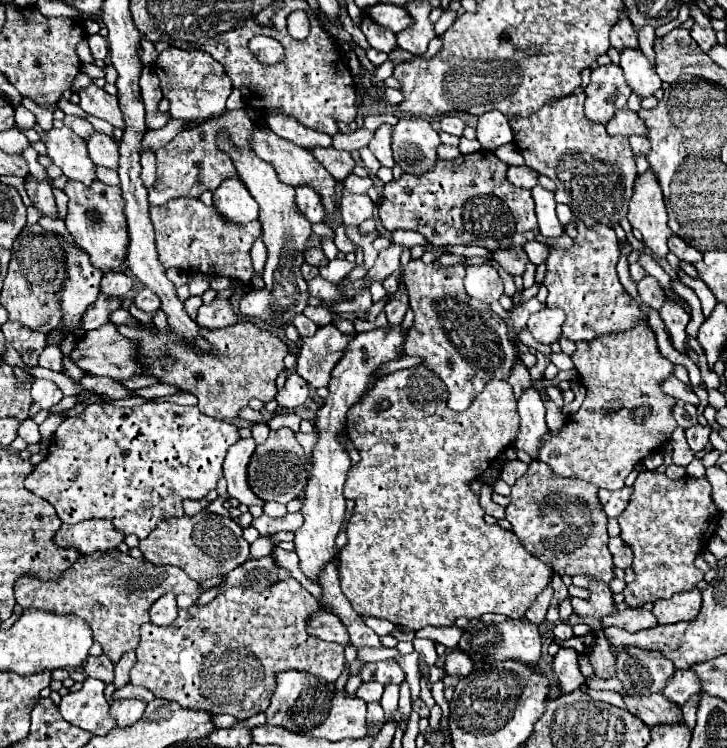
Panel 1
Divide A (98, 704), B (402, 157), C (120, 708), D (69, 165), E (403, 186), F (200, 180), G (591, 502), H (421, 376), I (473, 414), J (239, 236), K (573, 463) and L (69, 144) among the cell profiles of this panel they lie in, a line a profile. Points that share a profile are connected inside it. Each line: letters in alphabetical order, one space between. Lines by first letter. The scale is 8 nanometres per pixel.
A
B
C
D L
E
F
G
H I
J
K

